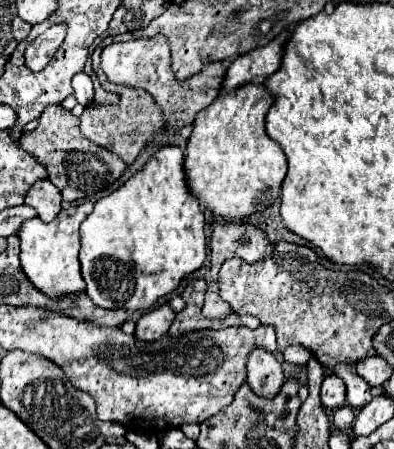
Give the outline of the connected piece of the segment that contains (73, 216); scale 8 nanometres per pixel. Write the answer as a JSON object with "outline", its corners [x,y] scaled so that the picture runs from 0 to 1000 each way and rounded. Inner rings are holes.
{"outline":[[[216,450],[201,459],[170,459],[150,472],[150,481],[114,499],[99,486],[79,486],[58,494],[43,526],[53,539],[53,601],[74,619],[74,628],[109,655],[129,664],[160,664],[195,650],[216,650],[216,628],[206,619],[201,592],[201,499],[231,477],[236,454]]]}

